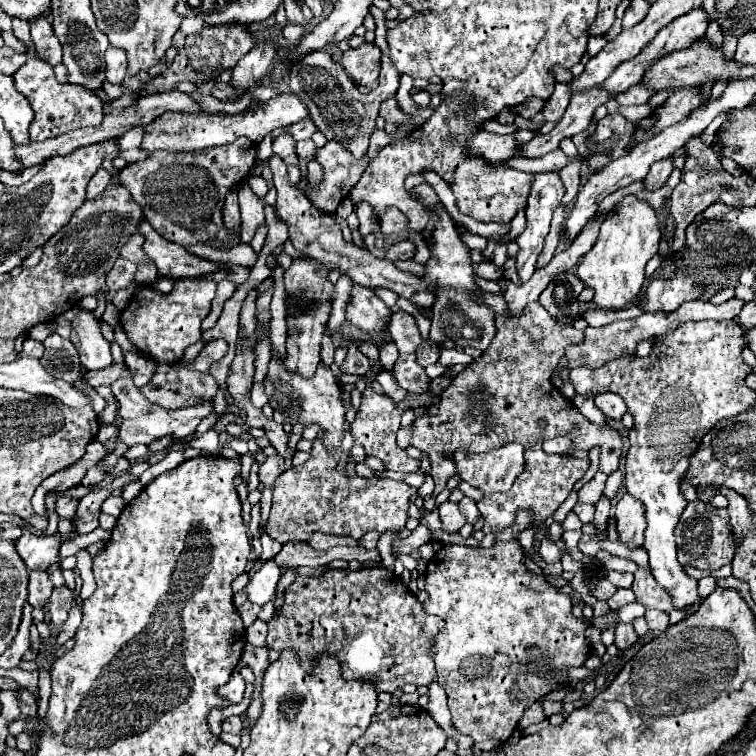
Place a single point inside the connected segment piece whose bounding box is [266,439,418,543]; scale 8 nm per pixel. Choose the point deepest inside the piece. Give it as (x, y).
(313, 497)

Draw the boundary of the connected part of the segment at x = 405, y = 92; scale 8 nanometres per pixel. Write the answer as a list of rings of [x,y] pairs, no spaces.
[[[400,75],[400,85],[396,93],[399,107],[406,113],[416,114],[421,108],[413,101],[410,90],[413,87],[413,78],[409,75]]]

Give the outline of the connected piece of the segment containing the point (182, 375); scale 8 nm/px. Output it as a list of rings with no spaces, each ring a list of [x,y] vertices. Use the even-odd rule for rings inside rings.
[[[176,361],[176,363],[156,363],[156,371],[148,385],[140,389],[144,397],[160,407],[166,409],[180,409],[190,405],[200,405],[202,401],[214,403],[214,397],[218,393],[218,385],[210,373],[198,373],[194,369],[194,361]]]

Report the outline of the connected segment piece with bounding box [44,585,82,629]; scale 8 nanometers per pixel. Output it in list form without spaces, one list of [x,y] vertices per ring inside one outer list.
[[[62,585],[62,587],[56,587],[52,591],[48,603],[44,605],[44,613],[50,615],[50,625],[54,629],[60,629],[66,623],[70,609],[78,607],[80,603],[82,603],[82,597],[76,597],[72,589]]]

